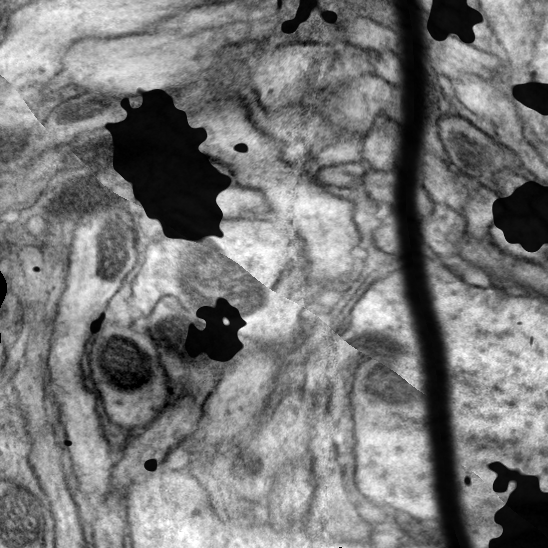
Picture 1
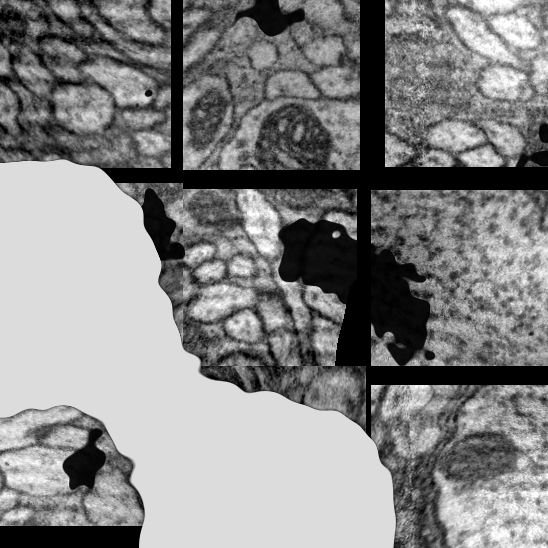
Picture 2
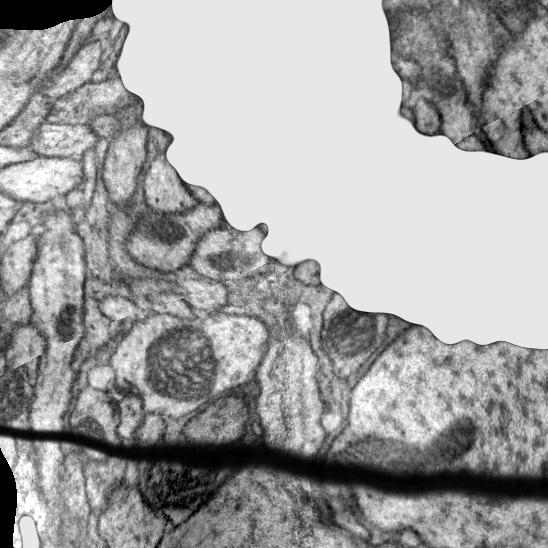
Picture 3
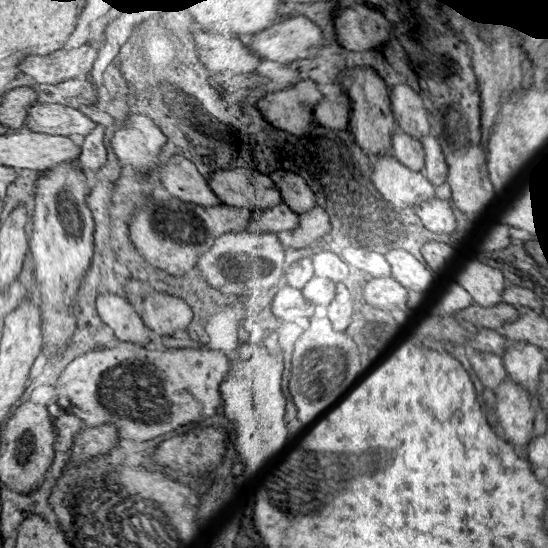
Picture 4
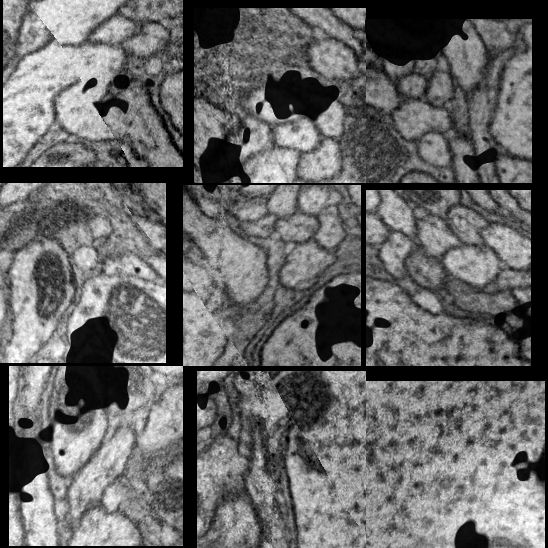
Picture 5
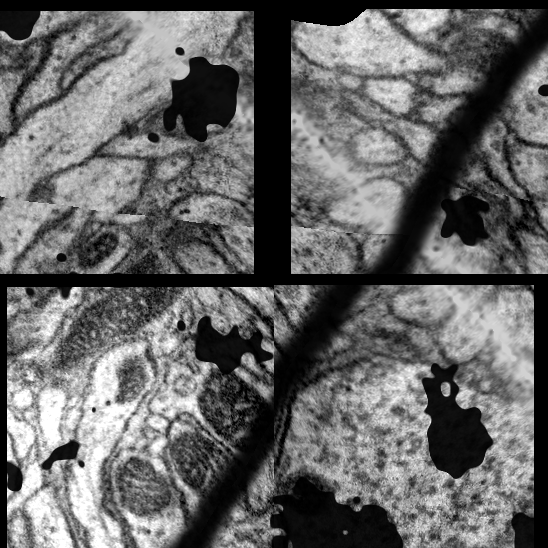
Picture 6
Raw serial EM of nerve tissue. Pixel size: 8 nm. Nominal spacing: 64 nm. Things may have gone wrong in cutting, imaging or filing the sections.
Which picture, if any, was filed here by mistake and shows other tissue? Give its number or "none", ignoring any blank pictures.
none

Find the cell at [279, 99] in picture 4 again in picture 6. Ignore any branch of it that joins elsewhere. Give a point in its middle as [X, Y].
[375, 147]

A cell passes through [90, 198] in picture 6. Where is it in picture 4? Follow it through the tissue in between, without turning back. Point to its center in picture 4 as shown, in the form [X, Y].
[36, 151]

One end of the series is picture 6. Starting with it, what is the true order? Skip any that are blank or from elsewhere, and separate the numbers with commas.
6, 1, 5, 2, 3, 4

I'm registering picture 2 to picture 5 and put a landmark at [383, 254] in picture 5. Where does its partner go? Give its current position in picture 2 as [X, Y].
[0, 112]

